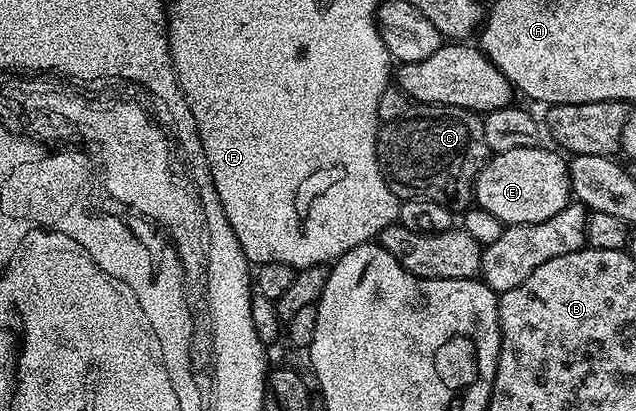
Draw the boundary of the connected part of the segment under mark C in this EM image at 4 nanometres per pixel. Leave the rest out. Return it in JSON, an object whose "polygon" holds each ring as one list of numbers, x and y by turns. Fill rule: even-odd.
{"polygon":[[419,105,418,107,409,108,407,113,397,119,382,122,379,130,379,142,377,143,377,155,379,156,379,167,383,171,384,179,387,180,387,186,391,188,393,195,399,197,400,202,425,199,433,203,441,203,446,209,452,211,466,210,472,204,475,195,475,180,489,160,489,150,485,143,485,131,483,130,480,114,473,113,469,109,462,109,456,105]]}

